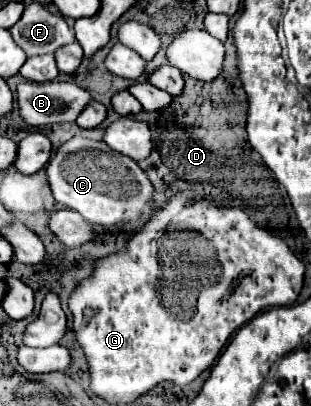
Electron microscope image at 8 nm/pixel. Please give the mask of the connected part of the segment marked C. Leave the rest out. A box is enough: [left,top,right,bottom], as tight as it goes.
[46,137,154,227]

